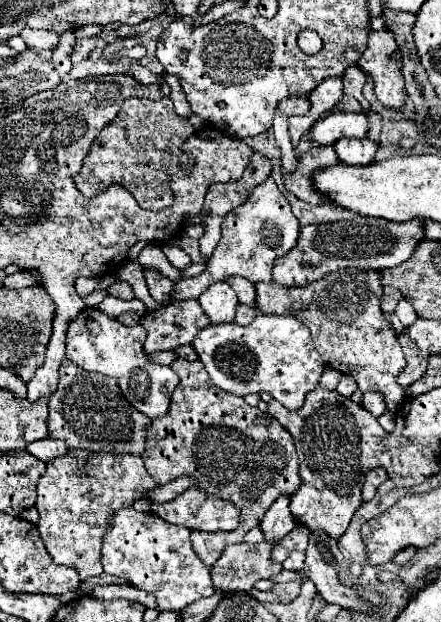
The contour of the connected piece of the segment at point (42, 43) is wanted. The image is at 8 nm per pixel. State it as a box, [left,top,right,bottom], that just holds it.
[20,28,60,50]

